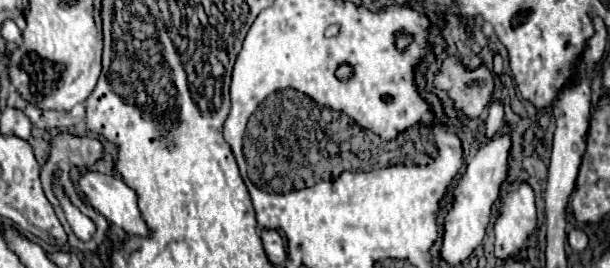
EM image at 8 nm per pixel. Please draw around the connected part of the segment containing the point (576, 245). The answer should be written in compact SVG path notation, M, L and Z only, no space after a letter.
M572 229L568 233L568 243L570 243L570 247L574 251L584 251L586 245L588 245L588 237L586 237L586 233L582 229Z

